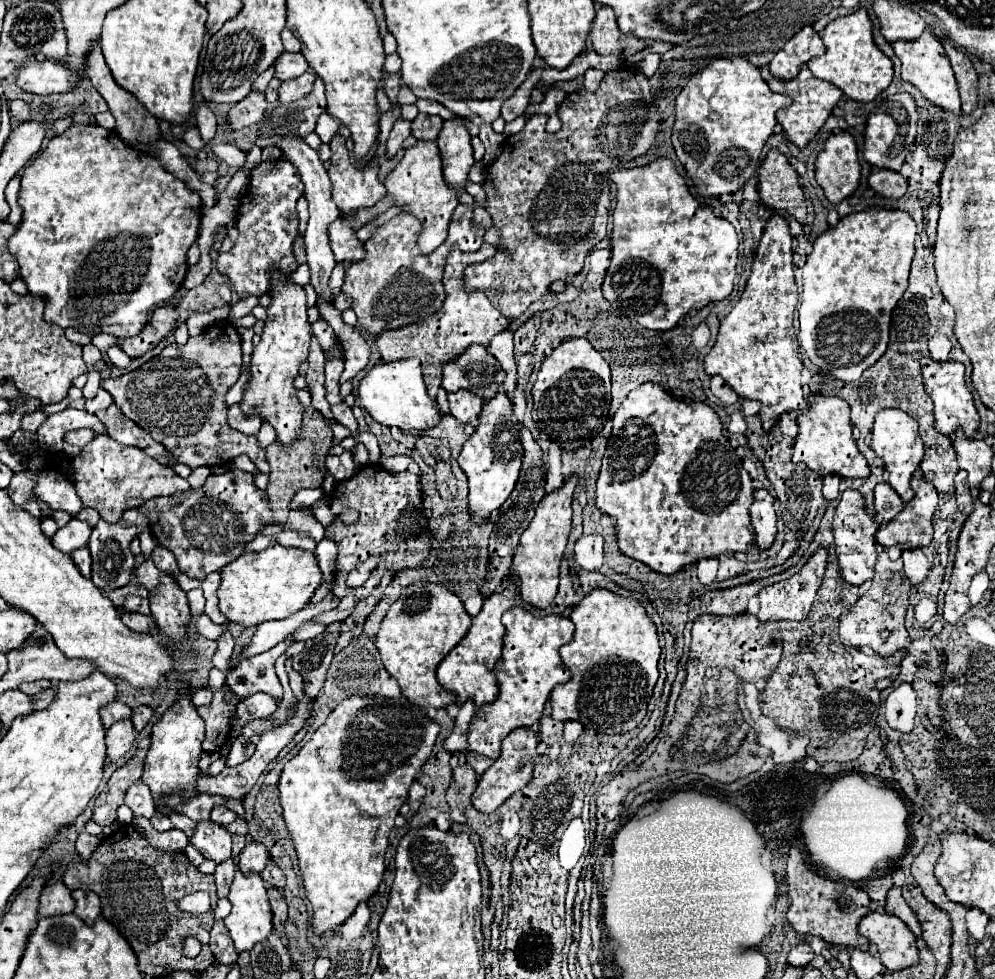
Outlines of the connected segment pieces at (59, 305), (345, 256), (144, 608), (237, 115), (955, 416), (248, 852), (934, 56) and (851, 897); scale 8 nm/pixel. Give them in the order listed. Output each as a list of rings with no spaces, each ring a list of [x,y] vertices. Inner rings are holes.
[[[71,124],[35,156],[21,174],[21,224],[7,240],[19,262],[19,274],[33,296],[47,302],[43,320],[61,328],[77,328],[89,336],[99,332],[117,338],[137,336],[149,314],[167,302],[187,274],[187,250],[195,244],[203,204],[195,190],[169,174],[153,156],[125,144],[115,130],[95,124]]]
[[[335,220],[329,228],[329,238],[331,238],[331,250],[335,254],[337,262],[351,260],[351,262],[361,262],[365,258],[365,244],[359,242],[355,236],[355,230],[343,224],[341,220]]]
[[[127,596],[123,608],[129,610],[129,612],[141,612],[141,614],[147,614],[147,616],[151,614],[149,600],[147,598],[141,598],[141,596]]]
[[[253,90],[251,94],[247,94],[239,104],[235,104],[235,108],[229,110],[227,118],[231,124],[231,130],[239,130],[243,126],[251,126],[257,124],[265,112],[267,112],[267,100],[263,96],[263,92]]]
[[[923,358],[921,370],[923,370],[925,390],[933,400],[935,428],[941,434],[953,434],[957,428],[963,428],[965,436],[971,438],[979,430],[979,412],[975,408],[973,394],[965,384],[965,366],[961,362],[937,362],[931,358]]]
[[[251,842],[251,844],[247,844],[243,850],[241,850],[241,854],[239,854],[239,858],[237,858],[237,866],[239,866],[239,870],[243,872],[243,874],[261,874],[263,872],[263,868],[265,868],[265,864],[267,864],[267,860],[269,860],[269,852],[267,852],[267,848],[263,846],[263,844],[255,844],[255,842]]]
[[[925,30],[919,40],[907,42],[907,40],[897,40],[891,44],[895,50],[895,56],[901,60],[901,78],[905,82],[911,82],[921,90],[921,94],[935,106],[941,106],[943,110],[959,116],[961,112],[961,100],[959,100],[959,90],[957,90],[957,80],[953,76],[953,68],[949,64],[949,58],[945,54],[943,44],[929,32]]]
[[[793,844],[789,846],[785,862],[785,882],[789,886],[789,900],[791,900],[791,906],[787,910],[787,920],[795,928],[795,932],[815,934],[829,944],[867,950],[869,940],[857,932],[861,916],[869,912],[869,896],[863,888],[855,886],[853,882],[835,882],[829,878],[821,878],[805,862],[803,850]]]

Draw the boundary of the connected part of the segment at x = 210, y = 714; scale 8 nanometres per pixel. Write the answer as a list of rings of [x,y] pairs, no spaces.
[[[225,688],[213,694],[213,702],[207,706],[199,706],[197,712],[203,718],[207,726],[207,734],[203,740],[205,752],[215,752],[227,738],[229,738],[229,714],[233,710],[233,704],[225,700]]]

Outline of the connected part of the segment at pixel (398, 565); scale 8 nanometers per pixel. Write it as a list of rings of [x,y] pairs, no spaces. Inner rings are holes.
[[[369,466],[359,470],[349,480],[341,480],[333,490],[333,502],[347,502],[349,508],[359,512],[359,522],[353,526],[345,526],[339,520],[333,520],[327,526],[327,538],[337,542],[337,562],[335,562],[335,580],[331,592],[339,598],[347,594],[355,594],[357,598],[365,598],[383,578],[383,574],[397,576],[401,570],[419,568],[423,560],[431,552],[433,534],[427,524],[425,508],[423,508],[423,490],[419,486],[419,476],[405,470],[399,474],[391,474],[379,466]],[[347,486],[347,490],[345,490]],[[377,556],[379,566],[371,572],[369,580],[361,588],[347,586],[347,574],[355,570],[367,558]]]

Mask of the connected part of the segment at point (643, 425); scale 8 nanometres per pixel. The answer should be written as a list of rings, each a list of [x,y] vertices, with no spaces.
[[[645,382],[639,388],[635,388],[633,392],[629,392],[629,396],[623,400],[623,404],[619,406],[617,414],[613,416],[613,432],[607,440],[607,448],[605,448],[605,456],[603,456],[603,466],[601,466],[601,474],[597,480],[597,498],[595,504],[603,514],[609,514],[617,520],[617,542],[619,542],[619,550],[625,556],[631,556],[647,566],[651,566],[655,572],[661,574],[673,574],[677,570],[681,570],[685,564],[703,560],[703,558],[713,558],[719,554],[735,554],[735,552],[747,552],[753,546],[753,530],[751,530],[751,518],[749,518],[749,508],[753,504],[753,484],[751,484],[751,476],[747,474],[747,470],[741,464],[741,458],[737,456],[735,448],[729,444],[727,436],[723,434],[723,422],[717,416],[717,412],[703,404],[703,402],[685,402],[685,400],[677,400],[673,398],[667,390],[663,390],[659,384],[653,382]]]

